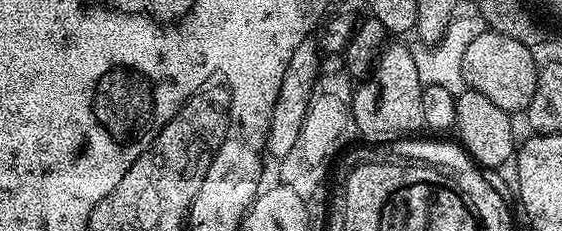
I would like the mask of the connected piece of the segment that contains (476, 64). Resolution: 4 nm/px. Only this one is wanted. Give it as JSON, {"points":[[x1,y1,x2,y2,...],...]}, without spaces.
{"points":[[486,31,477,39,472,40,467,49,463,51,460,80,468,88,479,91,479,95,487,95,487,99,491,99,491,103,495,103,495,107,503,107,503,111,507,111,511,115,524,114,531,103,531,95,535,95,535,83,537,82,539,61,536,61,533,55,535,55,534,50,519,43,518,40,508,38,507,35]]}

